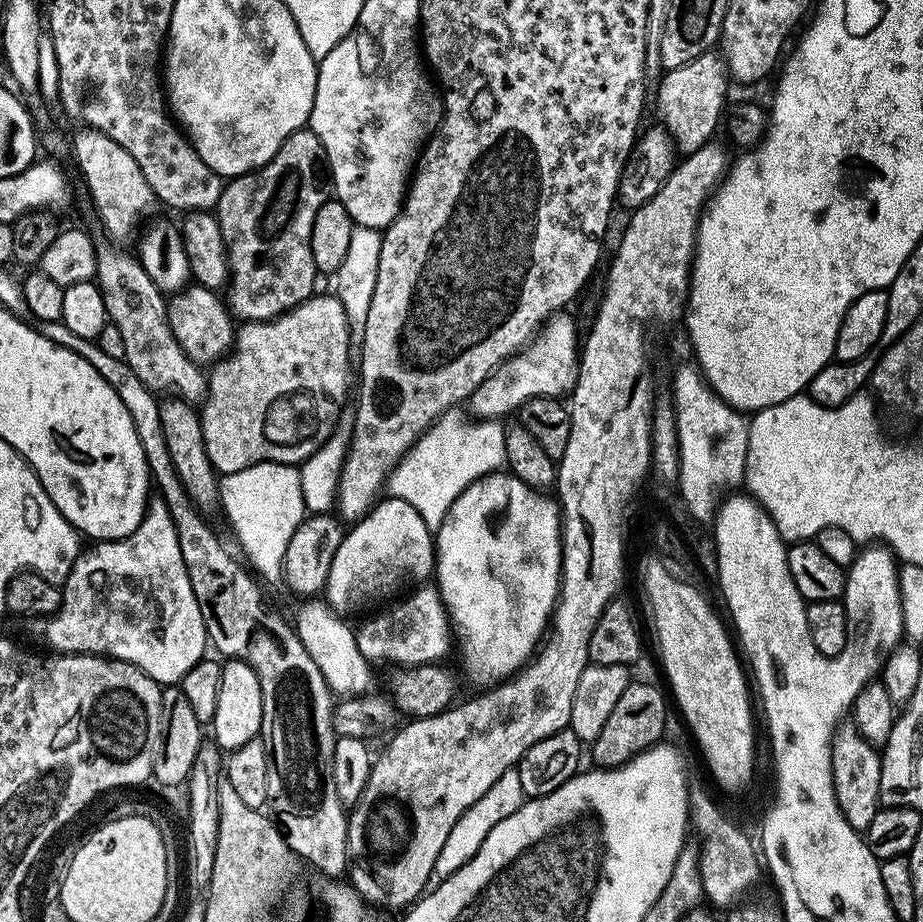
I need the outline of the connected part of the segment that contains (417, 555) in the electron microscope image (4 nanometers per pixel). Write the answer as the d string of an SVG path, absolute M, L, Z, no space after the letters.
M384 498L362 519L355 521L345 531L342 542L338 546L338 554L334 554L334 562L330 562L330 574L326 578L322 596L329 608L333 608L335 612L341 614L360 612L363 608L373 607L372 609L375 609L377 606L391 601L397 594L403 593L413 586L423 585L427 581L424 579L427 576L429 579L433 575L435 567L434 532L433 529L426 526L426 522L422 522L422 514L418 514L418 510L414 510L414 506L410 506L410 502Z

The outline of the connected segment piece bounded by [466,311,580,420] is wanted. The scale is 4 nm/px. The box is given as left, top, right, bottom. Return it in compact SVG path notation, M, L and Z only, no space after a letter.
M567 311L558 312L555 316L551 316L548 321L543 324L540 331L532 337L531 341L524 345L515 356L509 360L503 360L498 367L492 371L486 378L486 382L482 382L482 386L478 386L478 390L474 390L474 394L466 401L466 408L471 415L478 420L500 420L515 413L524 403L530 399L542 397L564 398L571 393L572 387L576 385L576 375L580 369L578 363L580 358L580 348L578 347L578 338L576 342L576 324L568 317Z

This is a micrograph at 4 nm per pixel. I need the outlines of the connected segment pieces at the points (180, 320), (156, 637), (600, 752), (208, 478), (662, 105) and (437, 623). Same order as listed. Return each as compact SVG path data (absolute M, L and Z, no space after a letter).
M193 283L168 300L170 330L174 330L178 346L182 346L189 358L201 366L211 366L216 361L223 360L232 351L232 342L236 338L234 317L228 311L227 303L216 296L219 295L213 289Z
M152 498L148 501L148 509L144 511L142 522L134 534L121 540L101 540L85 547L80 557L74 562L70 574L64 579L60 608L51 616L43 617L39 621L40 636L49 644L51 651L56 654L91 654L93 656L107 656L114 660L124 660L134 667L142 669L150 679L161 686L176 686L184 679L185 674L198 661L205 659L204 647L209 647L208 631L204 629L202 610L198 610L198 598L194 598L194 590L190 586L190 578L186 574L186 562L182 562L182 550L178 547L178 530L174 526L174 518L170 518L170 510L162 498Z
M644 680L638 681L637 684L636 681L630 682L626 690L622 690L622 698L618 698L618 703L614 705L610 718L606 718L606 726L602 726L602 734L598 734L598 738L591 741L593 765L596 768L617 768L627 760L634 759L639 752L645 752L647 748L661 743L665 739L664 723L668 720L668 704L670 708L670 700L666 692L665 696L663 690L656 684L647 684Z
M164 398L160 400L158 419L162 422L162 434L166 437L166 447L170 450L170 462L174 462L174 470L178 470L178 478L186 494L197 508L207 510L220 499L221 477L210 462L210 454L206 454L206 438L202 438L199 411L187 400Z
M709 50L694 58L694 62L686 62L686 66L667 69L660 78L660 85L656 88L659 123L672 135L681 155L696 153L715 137L712 135L715 134L716 127L721 127L726 111L730 77L723 59L715 51Z
M420 586L400 599L388 606L393 608L385 607L380 610L385 612L377 611L372 614L377 616L370 617L361 628L355 629L358 650L362 650L362 654L372 666L417 666L443 661L440 659L447 654L448 647L451 644L453 647L454 629L448 612L444 609L440 589L435 586Z

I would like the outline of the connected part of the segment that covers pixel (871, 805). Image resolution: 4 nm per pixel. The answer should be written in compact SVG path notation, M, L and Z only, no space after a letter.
M837 727L836 736L832 739L832 777L834 778L834 794L838 798L838 806L857 832L867 833L870 822L874 822L874 814L881 807L880 803L880 762L881 753L873 745L861 738L855 727Z

